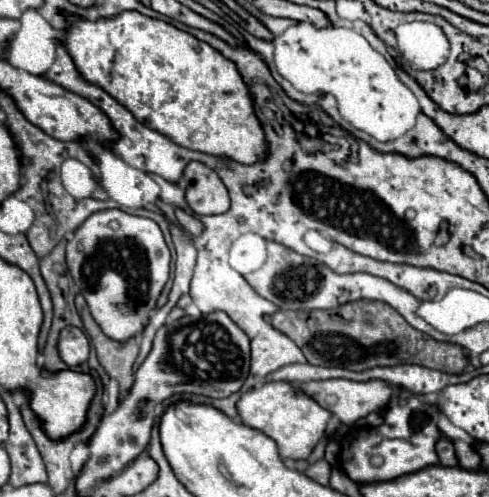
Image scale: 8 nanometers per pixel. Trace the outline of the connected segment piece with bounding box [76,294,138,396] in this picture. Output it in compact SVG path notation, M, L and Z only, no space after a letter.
M76 294L76 310L82 316L86 334L90 336L92 344L96 346L100 364L106 368L106 372L112 378L116 378L120 382L120 396L124 396L128 392L128 388L132 386L132 364L138 356L138 340L134 338L134 340L126 340L122 344L118 344L116 340L110 340L102 332L102 328L98 328L96 320L90 316L88 304L82 294Z

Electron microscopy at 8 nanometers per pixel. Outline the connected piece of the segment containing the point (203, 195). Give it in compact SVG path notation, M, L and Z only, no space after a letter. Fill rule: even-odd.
M190 162L184 170L186 202L196 214L222 214L230 206L228 190L218 174L202 162Z

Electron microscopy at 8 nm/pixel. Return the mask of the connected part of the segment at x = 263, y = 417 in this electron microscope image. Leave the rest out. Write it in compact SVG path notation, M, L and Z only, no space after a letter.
M266 382L260 390L242 394L238 400L238 414L246 426L270 436L278 444L282 458L292 460L306 460L312 454L314 446L324 438L326 426L332 418L330 412L310 400L304 392L298 392L290 382Z

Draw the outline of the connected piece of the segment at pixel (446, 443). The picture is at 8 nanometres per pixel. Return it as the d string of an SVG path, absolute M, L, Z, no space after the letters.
M440 438L436 444L436 452L440 458L442 466L458 466L458 458L456 458L456 450L454 444L448 438Z

